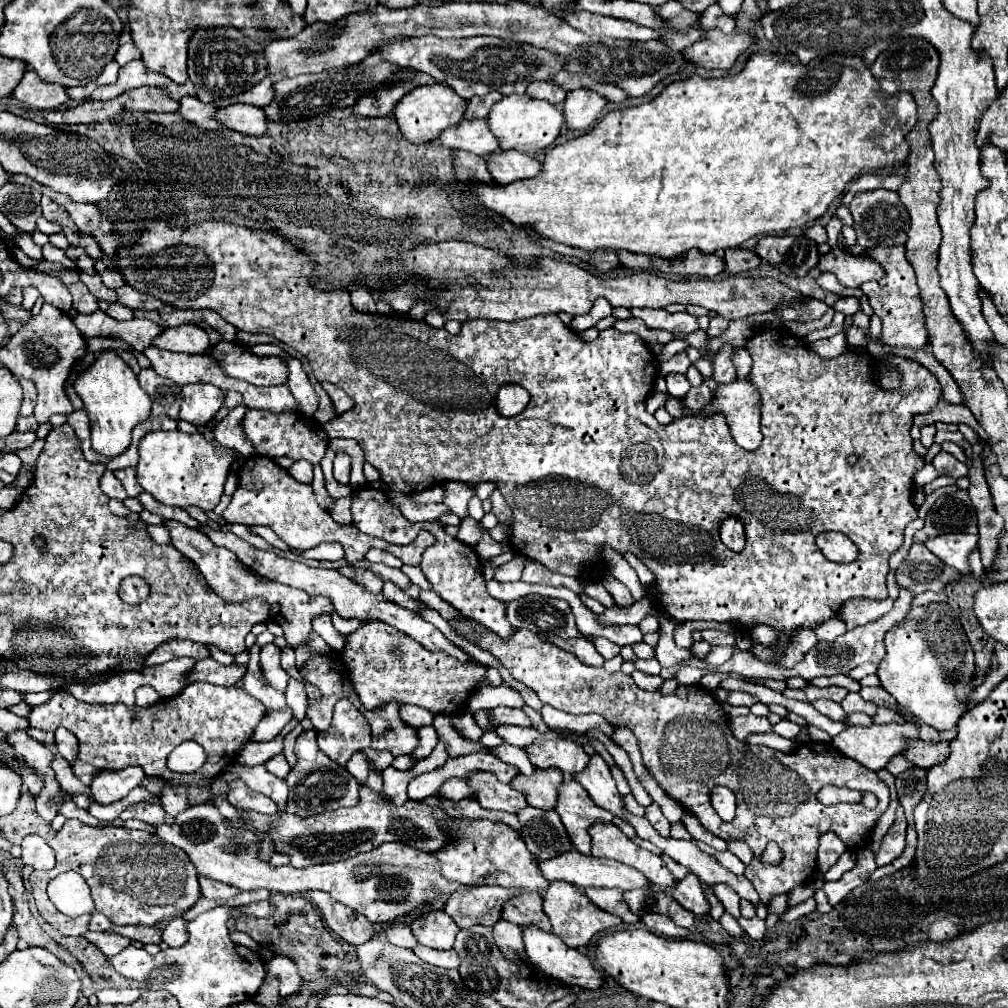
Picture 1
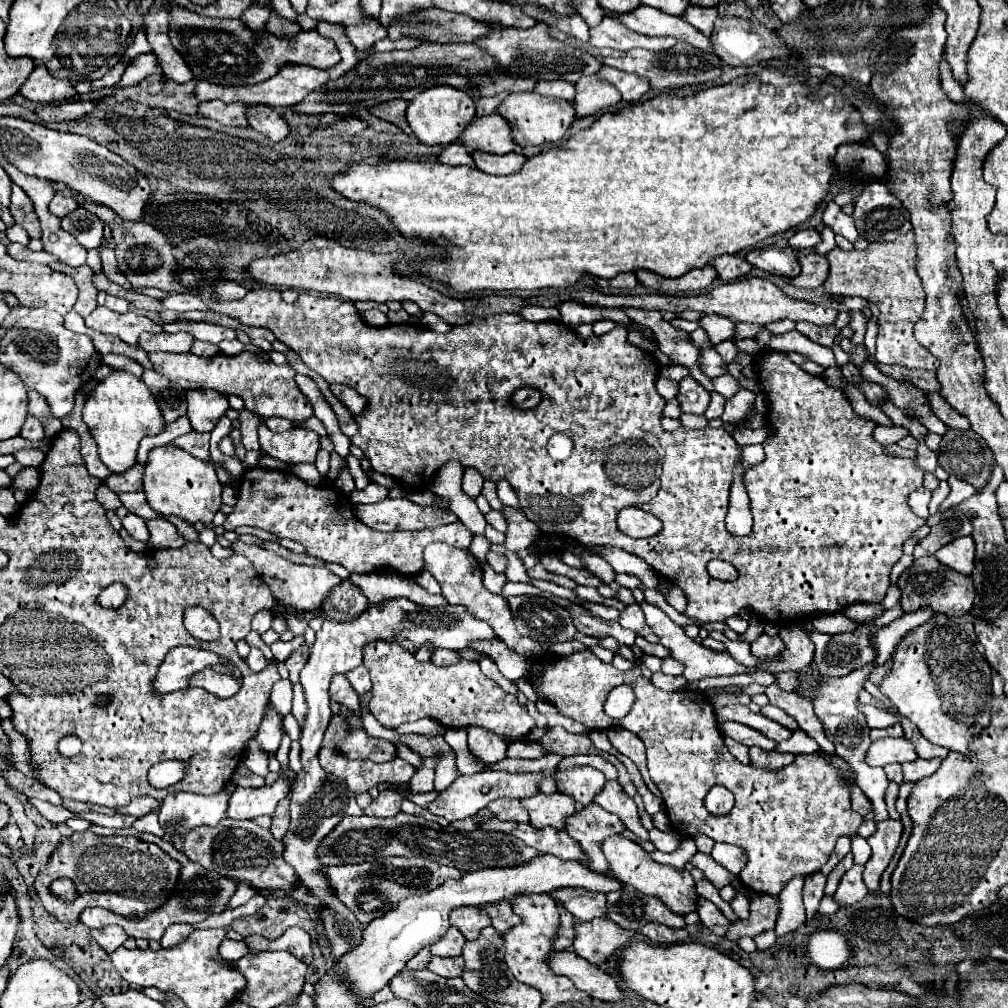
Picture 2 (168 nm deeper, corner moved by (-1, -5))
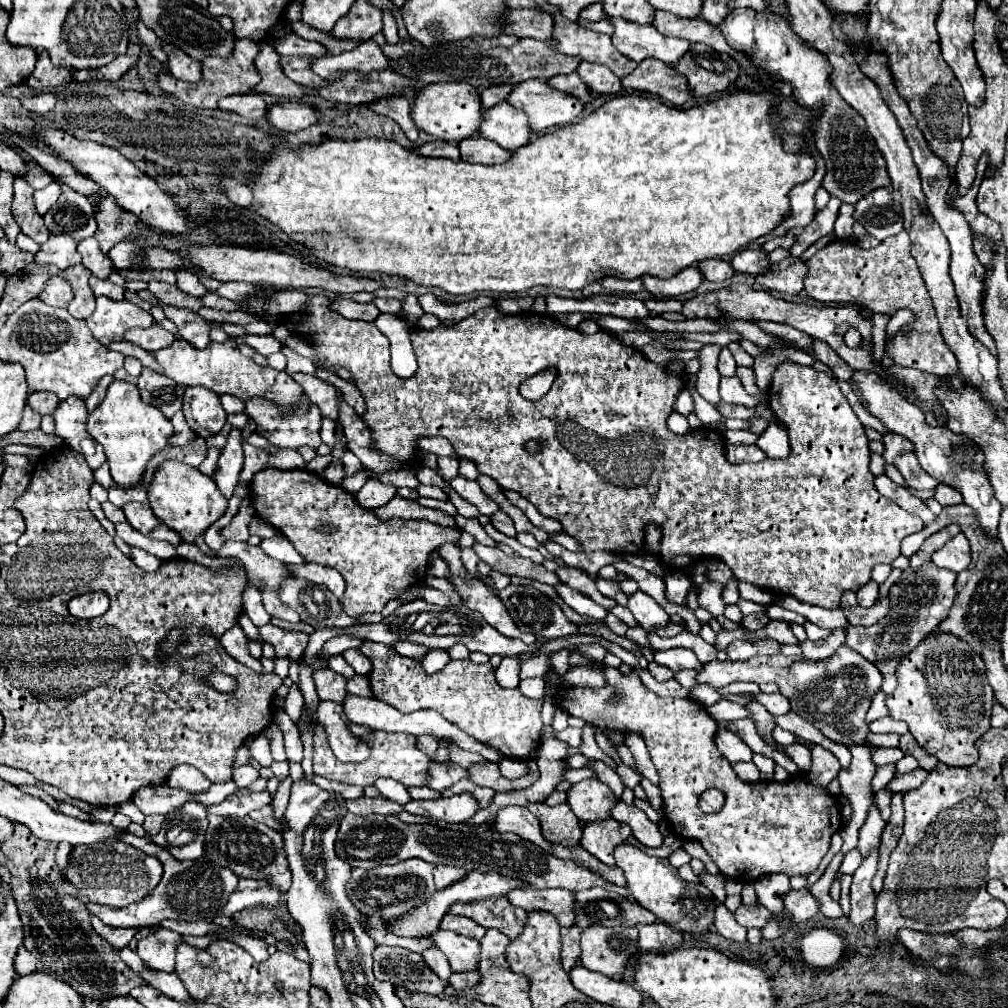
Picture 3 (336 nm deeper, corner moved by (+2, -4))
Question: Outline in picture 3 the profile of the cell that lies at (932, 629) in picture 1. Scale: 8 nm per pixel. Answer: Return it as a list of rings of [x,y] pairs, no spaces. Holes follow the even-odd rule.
[[[930,634],[926,636],[902,662],[896,670],[898,686],[894,694],[886,696],[886,706],[890,710],[890,718],[902,720],[908,724],[916,742],[930,754],[934,754],[940,762],[948,766],[970,766],[978,760],[978,752],[974,742],[990,730],[990,714],[994,704],[994,690],[990,682],[986,682],[986,668],[980,658],[972,650],[968,642],[962,642],[954,634]]]

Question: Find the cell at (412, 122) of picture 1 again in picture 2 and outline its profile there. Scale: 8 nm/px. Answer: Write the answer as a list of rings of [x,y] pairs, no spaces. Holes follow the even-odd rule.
[[[437,85],[419,93],[407,107],[407,123],[413,129],[415,137],[425,145],[445,147],[455,143],[473,117],[475,117],[475,101],[465,91],[453,89],[449,85]]]

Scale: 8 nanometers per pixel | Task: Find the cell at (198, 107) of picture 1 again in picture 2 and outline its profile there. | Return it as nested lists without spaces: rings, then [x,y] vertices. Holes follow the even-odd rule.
[[[205,101],[199,105],[199,113],[203,117],[215,119],[223,125],[235,125],[235,127],[247,127],[247,105],[245,103],[221,103],[221,101]]]

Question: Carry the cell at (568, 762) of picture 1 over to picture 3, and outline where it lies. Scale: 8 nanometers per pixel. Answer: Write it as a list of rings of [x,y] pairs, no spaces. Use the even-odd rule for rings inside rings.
[[[596,778],[572,784],[570,790],[566,792],[566,796],[568,796],[568,804],[570,804],[572,812],[582,822],[610,816],[610,808],[614,806],[614,802],[618,802],[618,798],[612,794],[612,790]]]

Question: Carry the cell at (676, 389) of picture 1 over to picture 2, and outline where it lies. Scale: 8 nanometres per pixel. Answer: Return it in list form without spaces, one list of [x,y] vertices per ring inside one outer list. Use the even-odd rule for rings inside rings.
[[[685,377],[679,383],[679,393],[677,399],[681,403],[683,413],[693,413],[693,415],[703,415],[711,397],[705,387],[701,387],[693,377]]]

